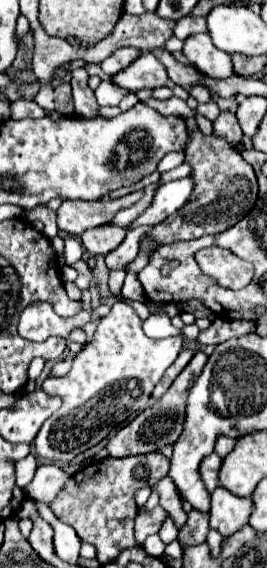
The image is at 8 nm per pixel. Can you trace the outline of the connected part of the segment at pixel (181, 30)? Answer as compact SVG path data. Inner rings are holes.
M183 17L183 21L177 21L175 25L175 37L179 39L187 39L191 35L197 35L197 33L207 33L207 19L205 17Z

